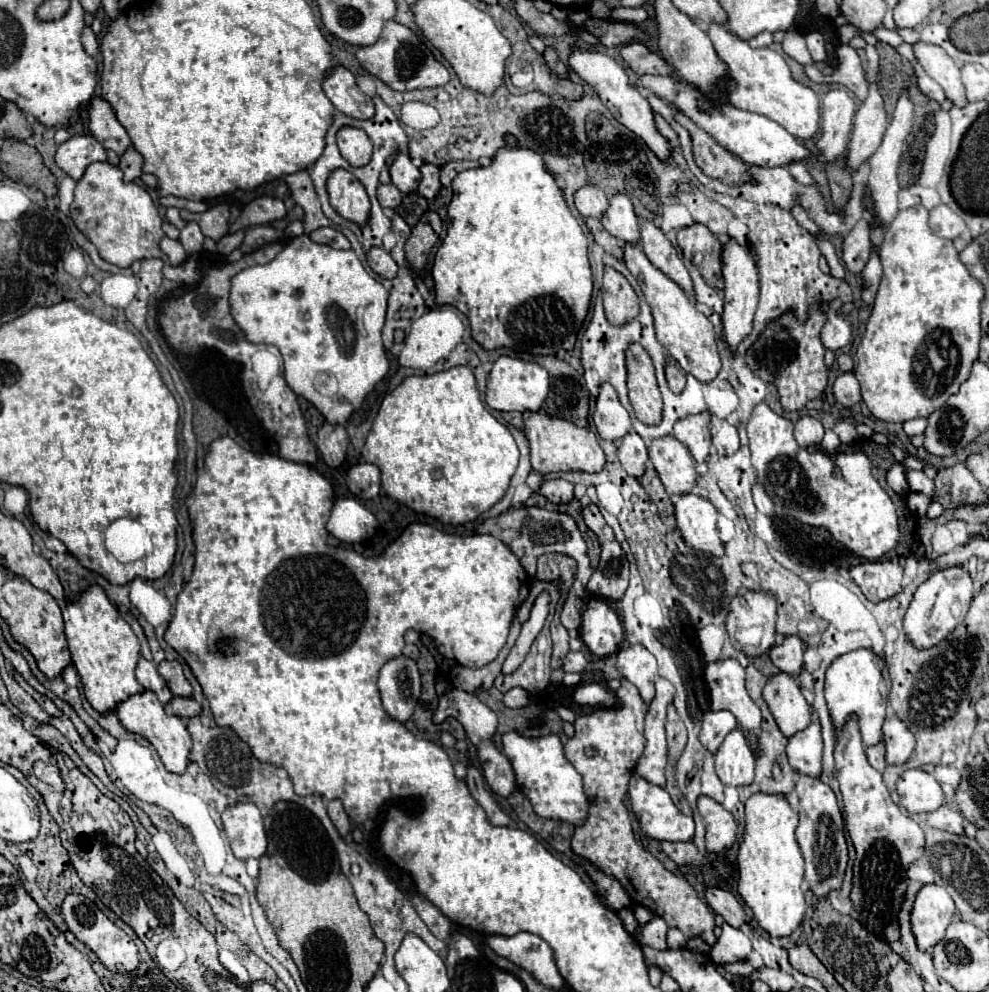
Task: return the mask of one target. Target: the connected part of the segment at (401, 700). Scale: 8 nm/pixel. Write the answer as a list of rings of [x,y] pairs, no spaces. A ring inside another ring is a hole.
[[[395,657],[383,665],[379,673],[379,691],[385,711],[405,723],[415,709],[415,703],[421,695],[421,677],[417,663],[409,657]]]

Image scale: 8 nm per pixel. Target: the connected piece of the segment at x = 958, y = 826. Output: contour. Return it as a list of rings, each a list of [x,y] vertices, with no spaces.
[[[947,805],[939,807],[937,811],[933,813],[927,813],[927,825],[935,827],[935,829],[943,829],[943,831],[949,831],[949,833],[955,833],[955,835],[963,835],[963,815]]]

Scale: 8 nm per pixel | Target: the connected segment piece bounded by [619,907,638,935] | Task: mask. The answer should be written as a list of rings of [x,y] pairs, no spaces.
[[[625,907],[625,909],[621,909],[621,911],[619,911],[619,917],[623,919],[623,923],[625,923],[625,929],[627,929],[631,935],[634,935],[634,931],[638,925],[638,922],[633,911]]]

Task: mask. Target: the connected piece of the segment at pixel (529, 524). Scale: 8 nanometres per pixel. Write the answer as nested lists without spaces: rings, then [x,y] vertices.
[[[519,507],[519,509],[509,509],[505,513],[501,513],[499,517],[483,521],[483,525],[477,527],[477,533],[487,533],[487,535],[493,535],[493,537],[501,539],[519,557],[519,561],[525,567],[527,575],[535,575],[537,557],[543,555],[543,553],[571,555],[577,561],[577,575],[575,575],[575,583],[573,583],[573,587],[567,595],[567,601],[563,605],[561,623],[567,629],[579,629],[581,627],[581,613],[585,609],[585,595],[587,595],[585,585],[587,585],[593,569],[589,565],[585,539],[581,537],[579,527],[577,527],[577,523],[571,515],[559,513],[559,511],[547,511],[547,509],[541,509],[541,507]]]

